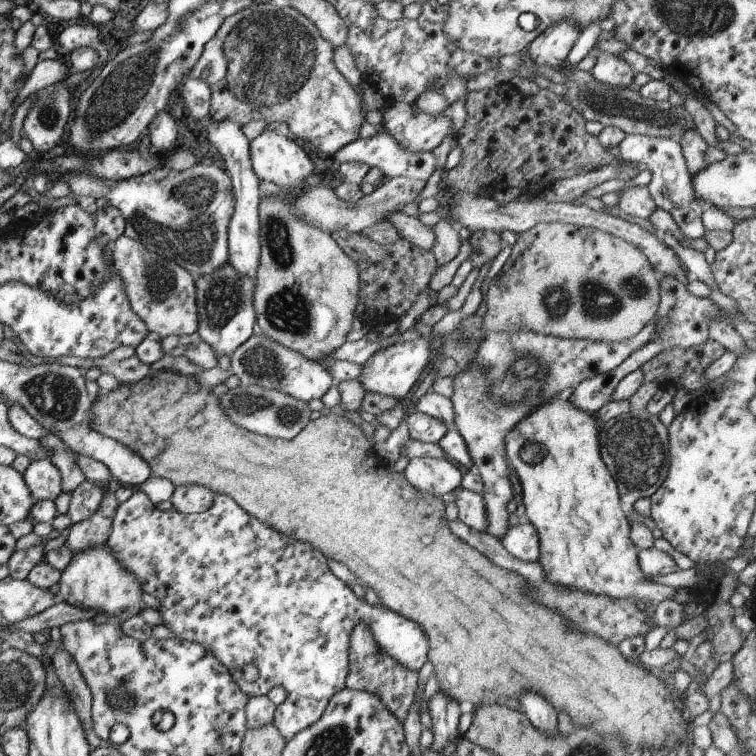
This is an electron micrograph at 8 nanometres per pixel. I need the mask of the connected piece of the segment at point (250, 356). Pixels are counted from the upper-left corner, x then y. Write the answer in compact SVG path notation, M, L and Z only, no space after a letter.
M252 334L229 354L228 370L240 380L241 385L261 386L263 392L277 390L277 392L282 392L291 396L291 398L295 398L295 400L306 403L313 398L315 400L320 399L333 384L325 366L312 359L305 358L299 352L277 344L263 334Z

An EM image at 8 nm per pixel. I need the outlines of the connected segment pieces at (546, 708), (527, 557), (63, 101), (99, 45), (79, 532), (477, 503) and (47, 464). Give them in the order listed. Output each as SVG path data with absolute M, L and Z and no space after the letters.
M521 692L519 706L520 711L535 730L539 730L539 732L543 732L547 736L557 736L555 710L553 710L553 706L545 698L537 696L535 692Z
M531 523L507 528L507 532L501 536L500 544L509 556L517 560L533 562L539 558L539 536Z
M61 81L34 92L21 133L36 153L47 152L62 142L64 127L69 121L69 91Z
M91 22L69 24L58 35L57 42L59 42L62 50L68 53L79 47L83 48L83 46L93 48L99 54L98 62L102 62L102 64L107 60L107 54L109 54L101 36L99 36L99 30L92 26Z
M104 492L97 512L69 527L68 536L64 541L65 548L71 554L79 554L83 550L91 550L93 546L105 545L117 505L113 493Z
M455 488L455 506L457 506L457 519L469 526L475 532L485 532L487 522L485 522L485 506L483 506L483 497L477 492L465 490L465 488Z
M48 458L31 461L22 472L23 482L31 494L31 504L39 500L54 501L61 490L61 474Z

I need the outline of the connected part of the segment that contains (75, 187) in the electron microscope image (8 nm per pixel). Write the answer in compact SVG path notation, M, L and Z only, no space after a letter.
M196 162L179 172L167 168L147 170L141 176L119 182L105 182L87 172L63 174L50 180L67 184L71 190L69 195L105 198L109 206L117 208L123 215L123 235L176 262L194 280L209 276L228 262L227 229L235 196L226 171L209 162Z

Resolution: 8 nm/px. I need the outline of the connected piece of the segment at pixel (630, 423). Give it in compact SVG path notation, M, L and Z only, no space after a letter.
M631 410L599 424L597 431L599 454L611 478L613 478L617 485L620 503L626 511L631 508L635 500L645 498L645 496L650 497L659 488L659 485L663 484L663 480L667 478L669 458L668 441L663 432L665 428L657 416L651 416L651 414L644 411L635 413Z

